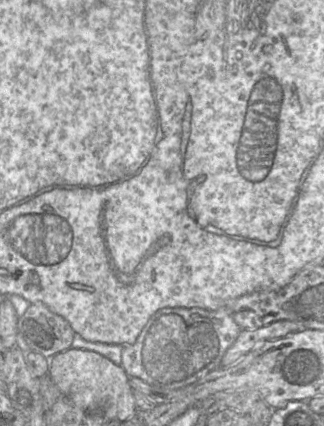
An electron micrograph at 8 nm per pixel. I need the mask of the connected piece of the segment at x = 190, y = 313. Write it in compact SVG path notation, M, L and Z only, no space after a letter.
M163 308L150 317L135 343L123 346L121 367L129 377L137 377L150 385L170 390L183 388L221 367L225 352L236 341L241 330L227 308L216 311L202 308Z

